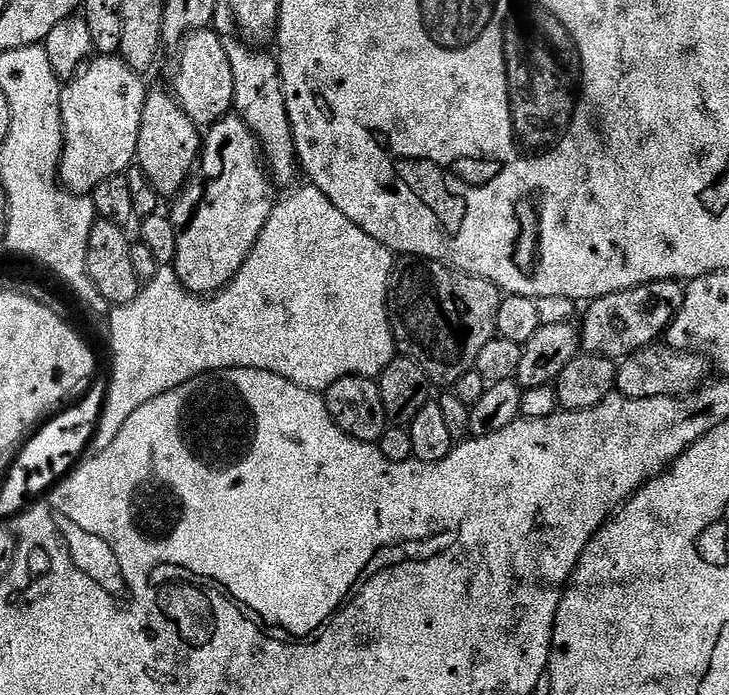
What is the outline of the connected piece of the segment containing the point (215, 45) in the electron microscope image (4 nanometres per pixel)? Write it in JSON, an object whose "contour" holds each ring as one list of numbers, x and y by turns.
{"contour":[[201,30,183,37,180,61,176,64,174,99,197,126,217,124,233,111,234,74,226,58,224,40,213,30]]}

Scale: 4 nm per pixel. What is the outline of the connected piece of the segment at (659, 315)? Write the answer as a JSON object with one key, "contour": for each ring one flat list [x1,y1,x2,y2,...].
{"contour":[[674,280,650,282,618,294,606,294,587,305,584,325,579,325,580,342,585,353,605,356,619,362,625,356,655,345,667,333,684,301,685,285]]}

